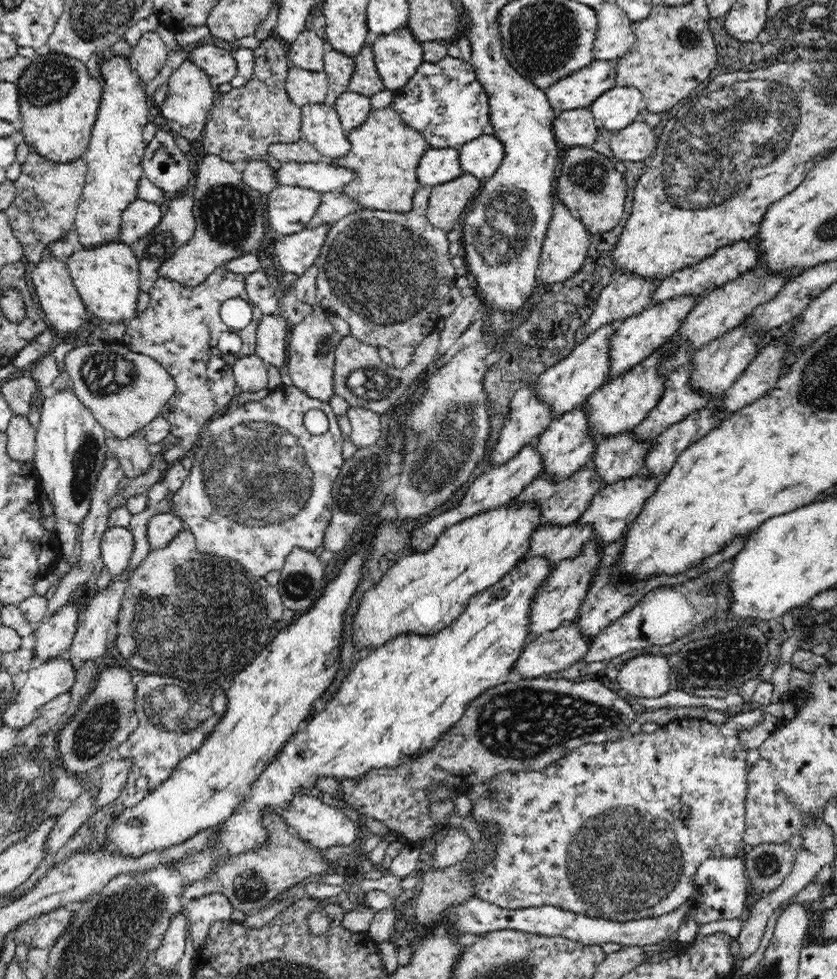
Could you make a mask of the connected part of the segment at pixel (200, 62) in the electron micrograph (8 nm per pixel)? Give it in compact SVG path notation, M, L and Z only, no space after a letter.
M224 44L199 46L188 57L208 74L214 87L231 83L238 76L238 65L232 57L232 50Z

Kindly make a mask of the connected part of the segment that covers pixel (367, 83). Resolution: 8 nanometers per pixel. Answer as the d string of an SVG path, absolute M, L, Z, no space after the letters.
M366 44L354 59L354 74L350 80L348 91L372 97L377 92L386 90L386 85L384 85L384 81L376 69L371 44Z

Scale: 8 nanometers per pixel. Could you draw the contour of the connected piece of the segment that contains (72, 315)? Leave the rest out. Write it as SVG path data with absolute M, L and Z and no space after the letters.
M51 257L43 258L30 274L30 280L34 284L34 290L36 290L42 310L46 314L45 317L50 320L54 329L68 334L75 332L84 324L87 308L73 283L67 263Z

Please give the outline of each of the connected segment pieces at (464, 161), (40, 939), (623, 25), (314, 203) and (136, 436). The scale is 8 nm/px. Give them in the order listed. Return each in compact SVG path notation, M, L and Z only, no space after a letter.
M482 134L459 148L460 164L466 173L485 181L492 178L504 158L504 143L494 134Z
M72 906L62 907L46 914L37 915L12 930L15 945L24 944L30 948L46 948L68 928L72 920Z
M616 3L601 4L595 8L598 30L595 34L593 57L615 60L623 57L636 42L632 21Z
M280 185L267 194L268 220L279 235L304 230L318 212L321 193L303 186Z
M140 429L128 438L118 438L116 435L107 438L107 450L118 459L122 472L128 478L140 476L154 464L153 456L146 449L149 446L144 434Z

